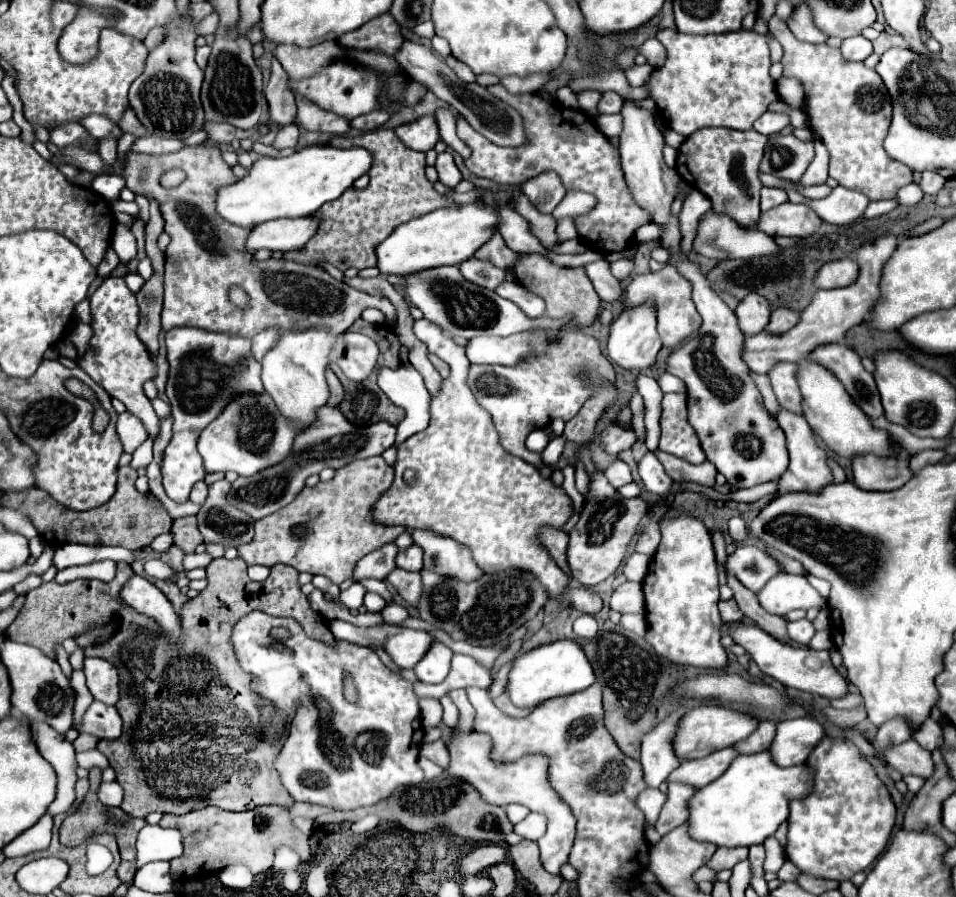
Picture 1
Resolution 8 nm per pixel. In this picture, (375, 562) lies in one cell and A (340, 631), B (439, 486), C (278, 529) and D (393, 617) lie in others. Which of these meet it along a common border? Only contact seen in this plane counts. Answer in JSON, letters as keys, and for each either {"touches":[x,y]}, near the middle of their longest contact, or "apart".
{"A":"apart","B":"apart","C":{"touches":[366,554]},"D":"apart"}

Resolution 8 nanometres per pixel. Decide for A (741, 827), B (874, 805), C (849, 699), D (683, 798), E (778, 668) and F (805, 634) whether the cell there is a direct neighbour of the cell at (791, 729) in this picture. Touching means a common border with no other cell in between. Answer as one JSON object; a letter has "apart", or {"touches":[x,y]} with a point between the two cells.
{"A":{"touches":[780,764]},"B":{"touches":[815,747]},"C":"apart","D":"apart","E":"apart","F":"apart"}

